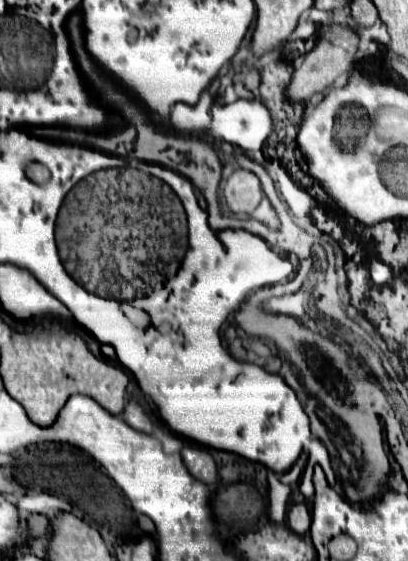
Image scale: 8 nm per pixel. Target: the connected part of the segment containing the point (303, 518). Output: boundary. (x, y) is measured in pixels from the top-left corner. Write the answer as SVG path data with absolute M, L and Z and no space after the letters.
M293 505L291 511L289 511L289 515L287 515L287 521L289 521L289 527L295 533L299 533L299 535L307 533L309 523L311 523L311 517L309 517L307 507L305 505Z

